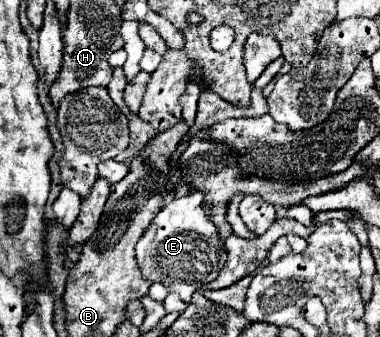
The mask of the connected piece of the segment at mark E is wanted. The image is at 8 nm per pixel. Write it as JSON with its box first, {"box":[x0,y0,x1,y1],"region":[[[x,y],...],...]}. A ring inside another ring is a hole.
{"box":[135,192,225,302],"region":[[[191,192],[165,204],[135,248],[141,274],[149,282],[161,282],[169,292],[177,292],[183,302],[189,302],[193,292],[197,292],[205,282],[211,282],[217,276],[217,270],[225,264],[225,246],[217,234],[217,228],[203,212],[201,202],[203,194]]]}

